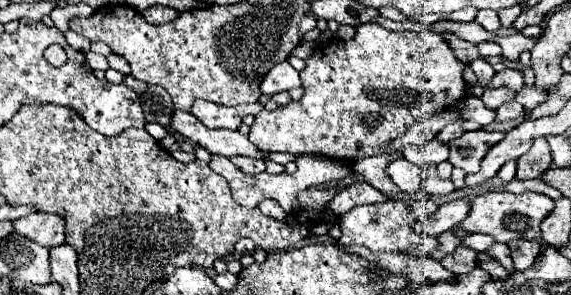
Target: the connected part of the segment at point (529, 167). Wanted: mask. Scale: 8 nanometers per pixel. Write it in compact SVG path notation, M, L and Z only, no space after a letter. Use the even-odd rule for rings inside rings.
M545 137L535 139L533 147L517 159L517 177L519 179L535 179L541 177L545 169L551 165L551 153Z

